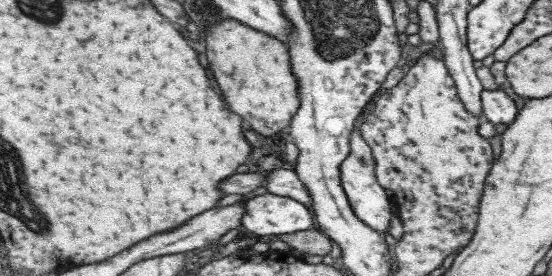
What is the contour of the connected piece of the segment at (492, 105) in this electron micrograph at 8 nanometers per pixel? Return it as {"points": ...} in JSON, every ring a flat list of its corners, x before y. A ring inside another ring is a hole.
{"points":[[483,89,480,92,480,105,485,118,494,124,508,124,514,119,518,111,519,100,508,90]]}

